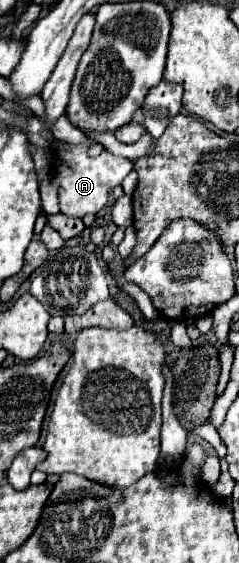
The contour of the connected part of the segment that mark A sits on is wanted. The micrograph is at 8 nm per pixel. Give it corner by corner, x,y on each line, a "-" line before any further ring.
64,144
52,150
52,170
58,178
58,204
62,214
82,218
86,214
98,214
104,208
112,188
120,186
132,170
132,162
110,152
88,156
88,144

